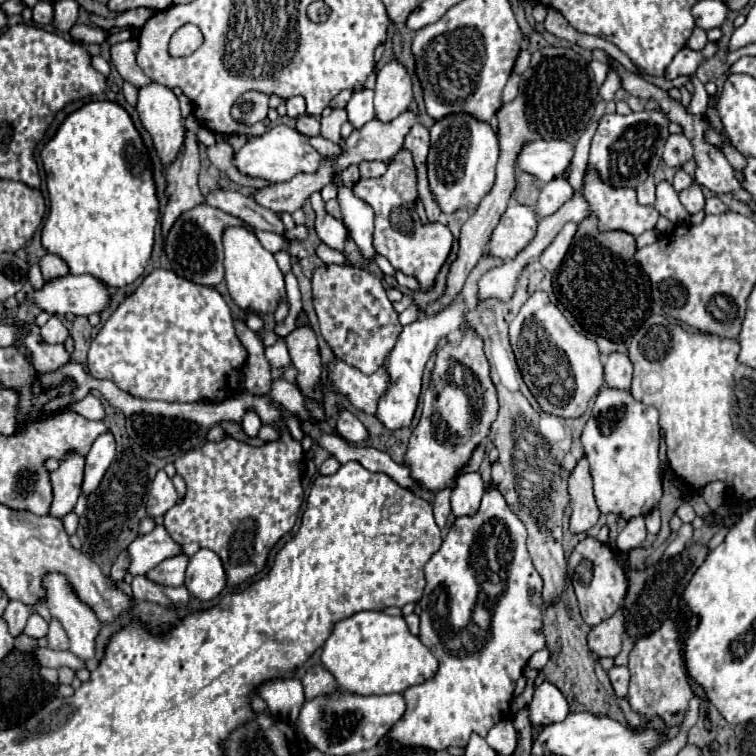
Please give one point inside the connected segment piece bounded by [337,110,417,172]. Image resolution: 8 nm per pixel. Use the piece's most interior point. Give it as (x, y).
(376, 140)

